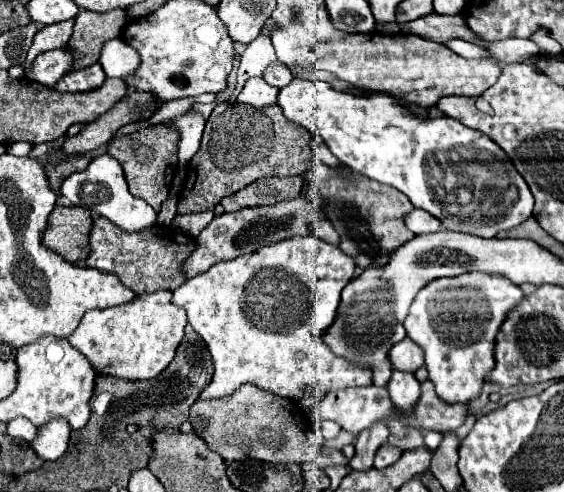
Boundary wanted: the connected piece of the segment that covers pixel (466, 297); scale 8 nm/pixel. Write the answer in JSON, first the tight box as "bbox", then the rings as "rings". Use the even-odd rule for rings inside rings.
{"bbox":[406,271,522,403],"rings":[[[468,271],[458,277],[440,277],[422,287],[406,317],[408,337],[422,347],[428,379],[444,403],[470,403],[482,393],[486,375],[496,367],[494,339],[508,311],[522,299],[518,285],[502,275]]]}

